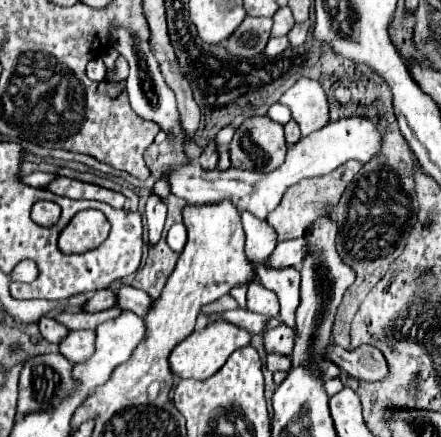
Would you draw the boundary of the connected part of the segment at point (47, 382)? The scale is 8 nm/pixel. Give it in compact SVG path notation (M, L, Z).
M48 353L48 355L38 355L28 359L20 373L18 413L28 415L46 409L56 409L66 397L70 397L70 393L74 393L74 389L78 389L78 381L74 381L72 377L72 367L74 365L60 353Z

